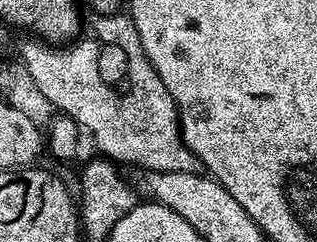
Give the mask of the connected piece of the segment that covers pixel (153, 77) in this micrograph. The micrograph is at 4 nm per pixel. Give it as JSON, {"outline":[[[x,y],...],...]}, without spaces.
{"outline":[[[132,37],[127,42],[127,56],[129,57],[129,73],[125,80],[128,89],[127,95],[118,95],[120,92],[111,87],[97,73],[97,67],[59,67],[59,45],[52,45],[47,41],[35,41],[37,43],[27,43],[23,47],[21,60],[28,67],[32,74],[33,81],[37,88],[48,98],[50,106],[56,111],[64,111],[68,115],[72,124],[78,125],[84,132],[91,131],[95,138],[95,143],[99,146],[98,154],[106,157],[116,164],[136,163],[139,167],[144,167],[147,171],[160,171],[166,173],[193,173],[199,171],[201,164],[199,159],[188,147],[183,144],[183,137],[179,134],[179,110],[175,107],[173,97],[169,89],[165,89],[165,81],[153,69],[153,65],[148,61],[147,54],[143,52],[143,47],[137,37]]]}

